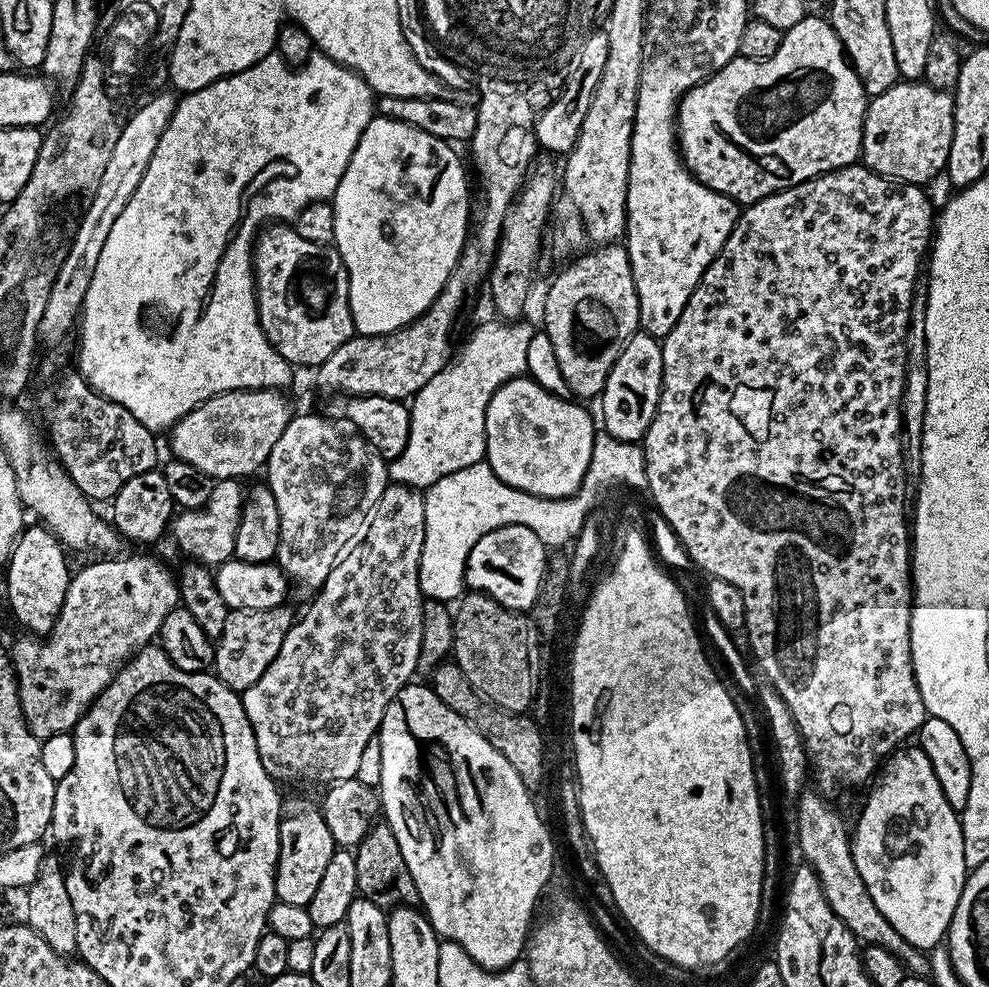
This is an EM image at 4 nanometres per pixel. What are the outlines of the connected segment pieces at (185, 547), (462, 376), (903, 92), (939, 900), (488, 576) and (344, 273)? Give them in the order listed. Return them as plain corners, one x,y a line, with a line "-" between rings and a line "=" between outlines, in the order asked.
218,480
212,485
210,498
201,508
184,510
173,519
170,536
193,561
209,566
225,564
234,556
234,538
238,534
238,522
244,509
245,489
240,480
=
491,319
478,325
465,342
459,356
455,355
442,371
430,378
430,381
422,386
422,390
412,397
409,407
410,434
407,436
406,449
388,464
388,476
393,483
426,490
439,479
454,474
455,470
464,470
467,466
481,463
485,459
486,407
495,390
500,389
506,381
527,371
526,348
536,331
535,325
526,323
526,320
505,322
=
904,80
897,82
894,86
890,86
890,90
886,90
882,94
871,97
868,101
868,109
864,115
864,129
862,130
862,146
860,147
860,160
863,167
868,168
872,172
877,172
880,176
887,176
889,180
903,182
905,184
927,185
927,180
932,180
936,175
943,173
948,167
948,155
950,154
950,142
954,138
954,96
951,91
935,88
923,82
914,80
=
901,746
883,761
882,771
879,773
880,784
873,783
871,785
872,793
868,796
868,801
864,804
864,809
860,812
860,817
856,820
856,828
851,833
852,853
854,854
854,866
858,866
858,874
862,874
862,882
866,886
866,890
870,890
870,898
874,902
874,906
878,908
882,914
882,918
886,918
886,922
890,922
890,926
894,926
894,930
898,930
898,934
902,934
902,938
906,938
906,942
910,942
916,948
932,950
937,947
947,937
948,927
954,918
954,910
958,906
958,898
964,889
964,881
970,871
966,862
966,850
964,849
964,825
961,817
950,806
950,802
946,802
946,798
942,794
942,786
938,786
938,778
934,778
934,766
930,766
930,758
926,758
926,754
919,746
=
507,524
482,534
466,558
465,585
473,592
485,592
502,606
517,610
531,609
543,585
549,553
533,530
519,524
=
272,222
257,235
252,250
252,266
256,277
256,313
260,319
260,325
266,334
266,338
274,346
276,353
284,360
287,360
289,365
312,364
311,366
319,366
322,362
326,362
326,358
330,358
330,354
334,354
334,350
338,350
338,346
342,346
342,342
346,342
354,335
352,311
348,301
348,271
342,262
339,250
335,246
315,244
306,238
302,238
302,234
298,234
295,227
284,222

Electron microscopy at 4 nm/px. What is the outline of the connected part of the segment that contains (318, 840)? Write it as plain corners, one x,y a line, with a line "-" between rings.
308,808
305,812
285,815
280,822
280,853
276,867
276,899
281,904
308,907
318,891
322,874
338,846
324,821
323,811

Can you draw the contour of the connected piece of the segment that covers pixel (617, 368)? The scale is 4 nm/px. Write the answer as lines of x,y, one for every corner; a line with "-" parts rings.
643,330
637,331
636,335
629,338
626,346
618,354
618,358
606,378
606,386
598,397
600,412
604,415
604,426
602,424
603,431
618,440
643,441
646,430
654,418
656,407
660,401
660,387
662,386
663,373
661,341
655,336
648,335
648,333

